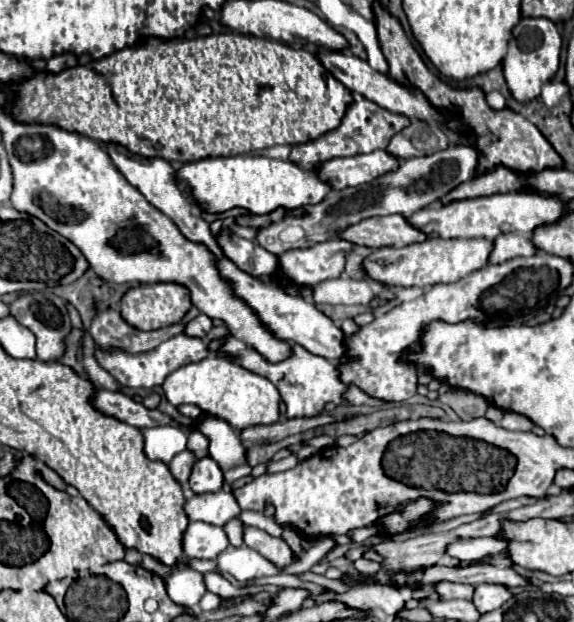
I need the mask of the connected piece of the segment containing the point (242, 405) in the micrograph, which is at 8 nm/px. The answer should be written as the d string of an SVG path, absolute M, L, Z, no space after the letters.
M211 356L199 362L185 364L171 372L163 382L163 394L173 404L195 404L203 412L225 420L233 430L245 430L251 426L275 424L279 420L279 392L263 376L245 370L243 366L219 356Z

